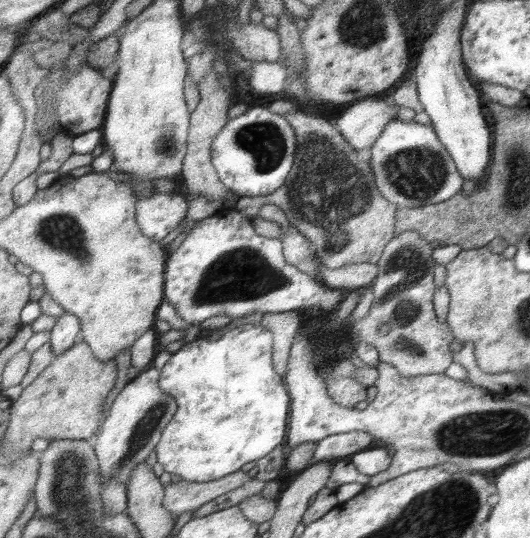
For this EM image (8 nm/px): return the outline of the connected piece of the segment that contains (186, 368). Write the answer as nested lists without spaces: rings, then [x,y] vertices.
[[[241,325],[229,329],[219,339],[199,335],[187,341],[185,347],[169,359],[163,367],[161,389],[179,401],[179,413],[165,429],[157,447],[159,463],[165,467],[165,473],[177,475],[189,483],[209,483],[237,473],[251,461],[257,463],[283,445],[291,423],[293,395],[285,377],[275,367],[273,347],[275,335],[271,329],[263,325]]]

